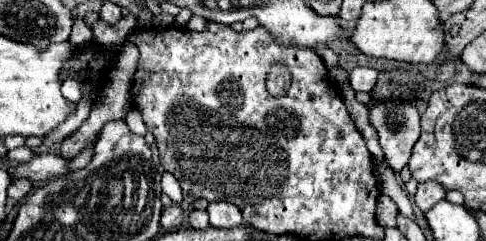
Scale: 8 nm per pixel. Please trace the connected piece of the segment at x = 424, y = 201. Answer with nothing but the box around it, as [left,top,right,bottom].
[415,180,445,212]

